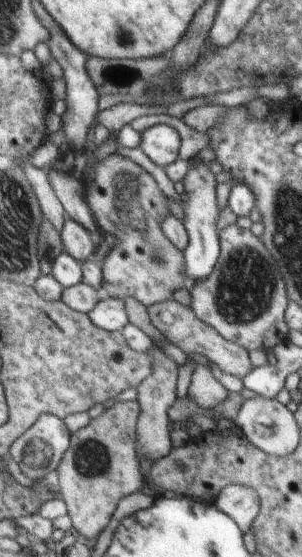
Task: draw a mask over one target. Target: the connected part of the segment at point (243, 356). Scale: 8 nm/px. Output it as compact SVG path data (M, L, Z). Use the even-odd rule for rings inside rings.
M166 300L165 302L154 304L147 307L151 324L176 347L179 347L185 354L196 353L196 355L204 355L210 361L217 372L232 374L242 379L246 374L249 374L253 369L253 364L250 362L248 350L241 345L228 341L214 329L196 317L193 309L184 306L183 302L175 300Z

